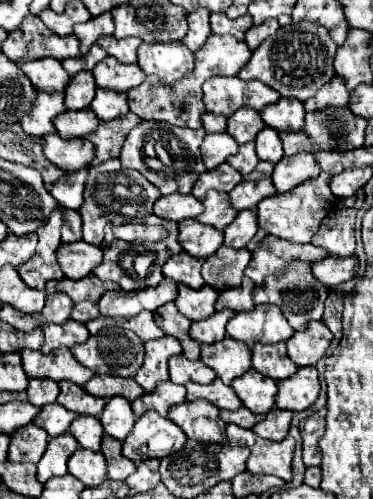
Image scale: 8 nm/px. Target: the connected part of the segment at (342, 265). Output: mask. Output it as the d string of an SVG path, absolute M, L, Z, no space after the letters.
M327 256L323 260L319 260L317 264L313 264L313 276L317 280L321 280L325 286L333 288L337 284L343 284L347 280L351 280L357 272L357 258L349 256L349 258L337 258L337 256Z

